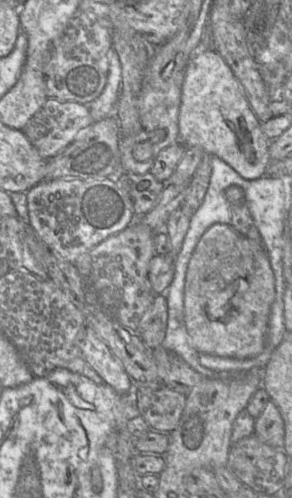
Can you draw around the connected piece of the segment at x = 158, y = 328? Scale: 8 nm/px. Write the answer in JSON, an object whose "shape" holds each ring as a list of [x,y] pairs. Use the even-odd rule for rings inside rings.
{"shape":[[[164,294],[156,295],[141,318],[136,335],[151,349],[161,345],[167,329],[168,309]]]}

